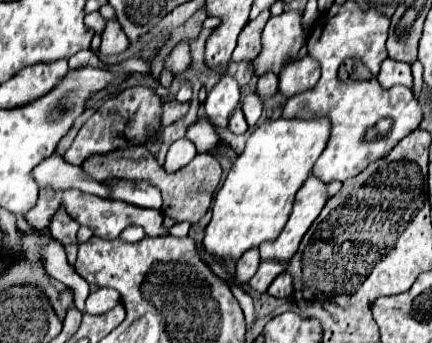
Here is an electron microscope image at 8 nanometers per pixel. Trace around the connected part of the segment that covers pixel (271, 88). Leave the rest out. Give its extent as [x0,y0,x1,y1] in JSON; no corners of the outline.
[257,73,279,99]

